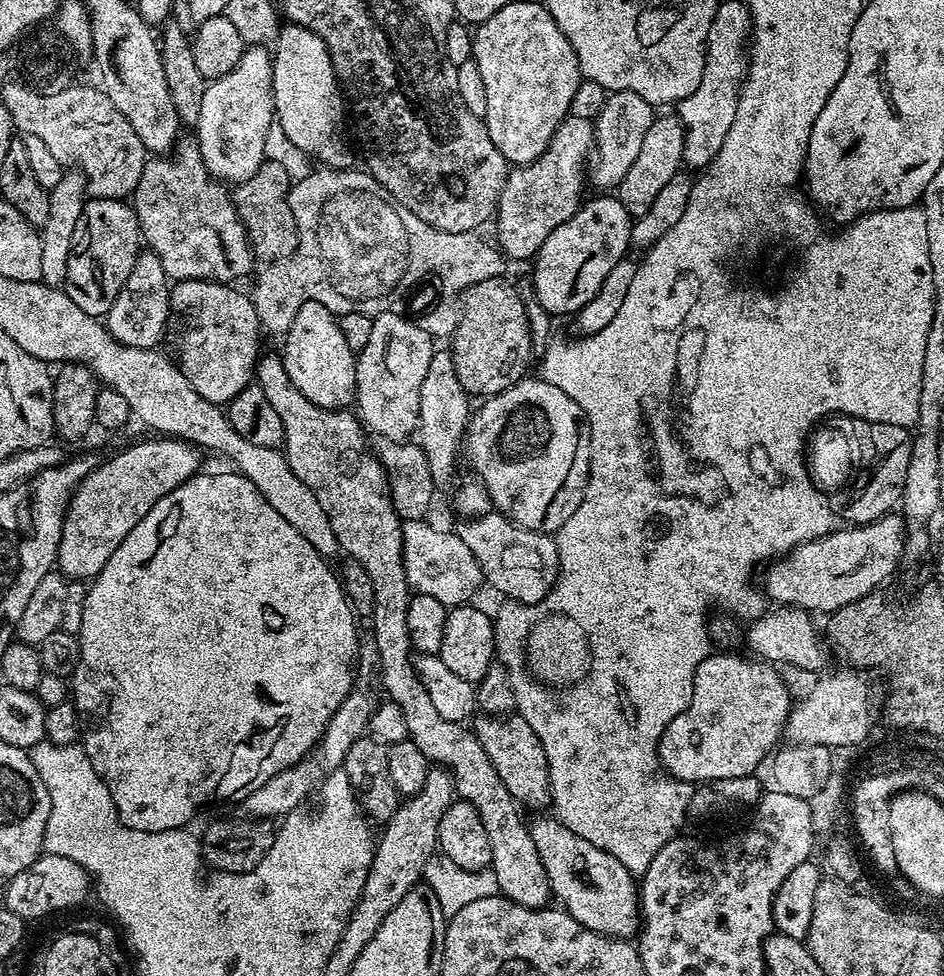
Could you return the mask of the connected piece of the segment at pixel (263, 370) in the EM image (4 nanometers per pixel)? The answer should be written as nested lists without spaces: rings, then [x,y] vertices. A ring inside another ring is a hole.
[[[261,355],[254,380],[262,390],[266,390],[267,400],[282,417],[283,451],[289,466],[322,504],[339,551],[348,552],[344,554],[362,562],[370,577],[370,586],[374,586],[374,610],[370,623],[376,656],[380,659],[383,695],[393,700],[406,717],[408,739],[418,746],[418,750],[422,750],[422,754],[426,754],[433,765],[447,769],[455,795],[478,810],[478,818],[482,818],[482,826],[486,826],[486,835],[490,837],[490,871],[497,876],[499,895],[527,908],[549,907],[553,899],[552,886],[534,846],[529,825],[524,825],[523,818],[516,813],[518,805],[515,798],[506,786],[502,786],[502,778],[498,778],[498,770],[494,770],[475,731],[438,714],[434,702],[430,702],[430,694],[426,694],[426,686],[422,686],[420,673],[416,671],[412,639],[406,630],[410,589],[403,564],[402,521],[386,495],[384,468],[370,448],[364,445],[364,436],[360,433],[361,421],[353,413],[352,417],[351,411],[320,408],[307,400],[298,386],[290,382],[290,374],[286,374],[279,355]]]

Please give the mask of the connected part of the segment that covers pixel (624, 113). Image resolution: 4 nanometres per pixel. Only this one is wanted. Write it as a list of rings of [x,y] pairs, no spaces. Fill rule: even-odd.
[[[613,92],[605,99],[604,109],[594,121],[594,158],[596,165],[592,168],[592,180],[597,189],[612,190],[626,178],[626,170],[638,158],[638,150],[642,147],[642,138],[646,138],[646,130],[650,130],[654,119],[653,105],[648,104],[633,92]]]

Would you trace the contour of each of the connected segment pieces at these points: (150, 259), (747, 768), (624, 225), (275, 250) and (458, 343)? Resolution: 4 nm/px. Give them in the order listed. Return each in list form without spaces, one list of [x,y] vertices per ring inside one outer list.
[[[151,250],[141,251],[130,270],[130,278],[122,286],[114,306],[110,306],[106,317],[108,332],[128,347],[153,348],[164,336],[164,327],[170,320],[170,281],[158,254]]]
[[[710,654],[697,666],[692,683],[692,697],[686,710],[682,710],[678,718],[674,718],[670,726],[666,726],[660,739],[658,764],[671,779],[707,782],[750,776],[781,743],[780,736],[782,740],[794,700],[788,697],[788,688],[784,685],[783,678],[776,673],[779,671],[771,663],[752,660],[739,660],[736,654]]]
[[[596,194],[593,200],[585,199],[579,210],[571,216],[546,242],[542,242],[534,257],[536,269],[532,272],[532,288],[538,301],[549,317],[568,316],[580,311],[602,286],[606,274],[614,270],[620,260],[625,259],[632,239],[632,220],[626,206],[612,194]]]
[[[265,159],[258,170],[254,170],[254,178],[246,178],[235,189],[234,203],[244,230],[248,233],[248,243],[253,253],[264,262],[273,262],[288,256],[298,246],[298,226],[294,222],[294,214],[290,210],[288,192],[293,181],[287,176],[283,166]]]
[[[495,276],[462,293],[464,309],[458,313],[456,330],[450,336],[450,353],[458,380],[472,398],[496,396],[525,379],[528,359],[534,355],[524,296],[516,293],[515,286],[506,281]]]

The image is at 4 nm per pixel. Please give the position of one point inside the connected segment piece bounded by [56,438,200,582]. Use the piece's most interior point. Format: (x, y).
(116, 495)

